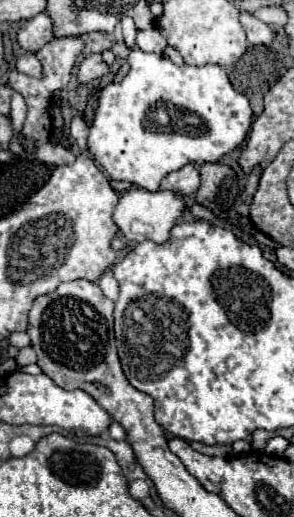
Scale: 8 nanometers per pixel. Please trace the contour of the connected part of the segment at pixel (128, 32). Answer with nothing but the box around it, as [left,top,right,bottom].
[120,16,137,48]

